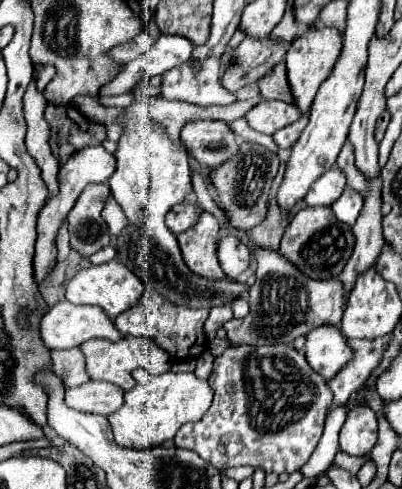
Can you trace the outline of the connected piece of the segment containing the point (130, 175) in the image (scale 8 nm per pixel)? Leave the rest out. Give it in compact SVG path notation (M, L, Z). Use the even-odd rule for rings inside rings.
M135 91L135 97L137 97L137 103L127 107L127 113L119 123L121 127L125 127L125 133L121 135L119 149L115 151L117 169L109 179L113 197L123 207L129 219L127 229L117 237L117 259L123 265L127 265L147 287L165 295L165 299L173 301L173 305L179 305L179 307L183 305L193 309L199 309L199 307L213 309L221 305L231 305L233 299L247 297L249 285L245 283L233 281L229 277L205 279L189 271L187 263L183 261L175 235L165 225L165 213L173 205L181 203L185 195L191 193L191 169L187 165L187 153L173 145L179 141L181 127L197 119L221 119L221 121L233 123L235 119L241 119L251 109L251 103L237 101L221 107L197 107L185 101L149 99L139 91ZM151 119L167 127L165 137L149 129Z

